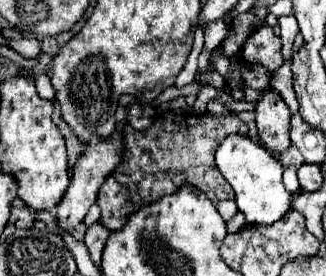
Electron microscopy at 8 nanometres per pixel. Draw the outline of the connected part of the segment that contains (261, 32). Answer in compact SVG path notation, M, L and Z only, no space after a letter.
M259 26L251 32L251 36L247 38L247 42L243 44L241 56L245 58L245 62L255 62L255 64L263 64L265 68L269 68L271 72L275 72L277 68L281 68L283 58L281 58L281 38L273 34L271 26Z

